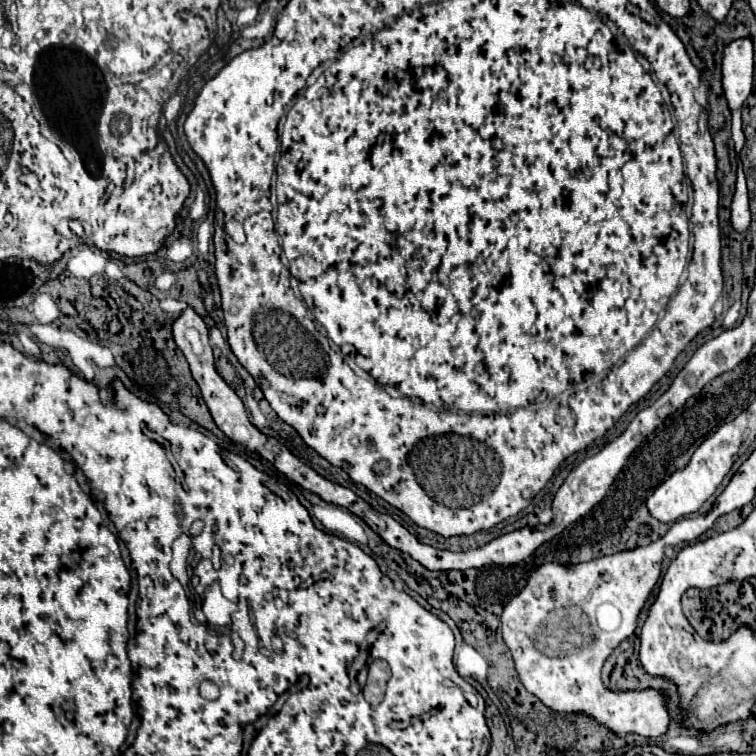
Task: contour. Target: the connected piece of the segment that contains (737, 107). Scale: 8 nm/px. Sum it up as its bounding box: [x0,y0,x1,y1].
[722,39,754,158]

